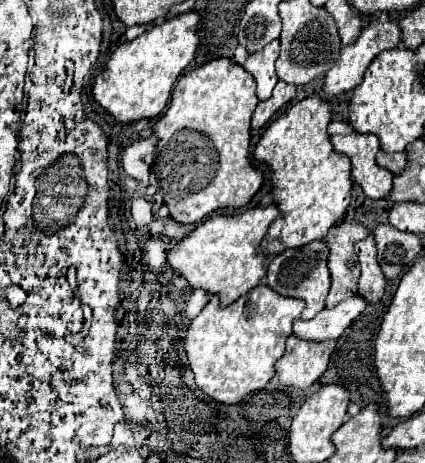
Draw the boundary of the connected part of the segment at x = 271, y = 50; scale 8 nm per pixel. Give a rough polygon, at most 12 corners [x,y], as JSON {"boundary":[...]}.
{"boundary":[[274,40],[248,56],[244,70],[256,80],[258,100],[268,100],[278,82]]}

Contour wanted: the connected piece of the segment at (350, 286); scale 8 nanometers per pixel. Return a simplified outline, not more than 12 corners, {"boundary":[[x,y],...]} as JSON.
{"boundary":[[342,222],[326,236],[334,308],[358,290],[354,244],[368,236],[358,222]]}

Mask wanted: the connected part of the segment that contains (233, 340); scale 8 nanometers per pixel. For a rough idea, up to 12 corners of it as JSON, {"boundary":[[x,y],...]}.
{"boundary":[[258,284],[184,336],[196,386],[238,404],[274,376],[304,310]]}

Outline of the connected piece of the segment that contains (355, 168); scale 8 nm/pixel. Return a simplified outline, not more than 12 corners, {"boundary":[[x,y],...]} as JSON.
{"boundary":[[334,134],[334,152],[352,162],[352,180],[372,200],[392,190],[390,170],[374,162],[372,134]]}

